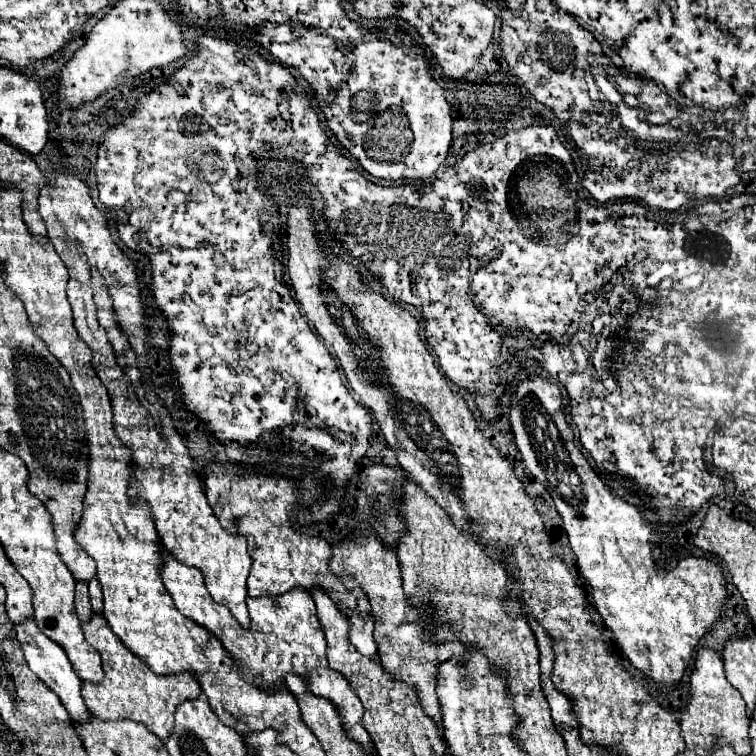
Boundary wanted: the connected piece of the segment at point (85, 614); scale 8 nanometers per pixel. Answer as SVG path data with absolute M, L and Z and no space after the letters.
M76 582L76 612L82 622L86 622L92 614L90 596L88 596L88 582Z

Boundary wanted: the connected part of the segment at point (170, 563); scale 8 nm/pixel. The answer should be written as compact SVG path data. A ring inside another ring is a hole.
M160 546L160 556L162 556L162 566L160 566L160 576L164 580L166 590L170 592L176 608L194 620L196 624L204 626L210 630L222 644L228 648L228 652L238 660L240 668L244 670L244 678L248 682L266 686L272 682L282 682L284 674L294 672L302 674L310 682L310 690L322 698L332 700L340 708L342 724L346 732L360 742L366 748L372 748L370 734L366 732L362 724L364 708L360 704L360 698L352 690L350 682L336 670L328 666L326 660L326 638L320 620L316 618L316 606L308 590L296 588L284 594L276 596L264 596L264 598L250 598L250 626L244 628L242 624L236 622L230 610L224 610L224 606L216 604L212 596L206 590L204 584L204 574L194 568L182 564L172 552L168 552L164 546Z

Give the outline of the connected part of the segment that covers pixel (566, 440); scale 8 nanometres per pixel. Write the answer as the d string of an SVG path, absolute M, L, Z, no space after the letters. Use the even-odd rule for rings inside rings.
M534 374L516 384L514 396L510 396L510 426L516 438L516 446L522 454L522 462L554 498L554 504L564 520L564 528L570 540L570 548L578 558L578 570L592 588L594 604L604 624L614 632L618 646L624 656L654 682L672 686L684 676L684 670L692 658L698 640L710 630L726 602L726 580L722 566L710 558L682 558L678 568L660 568L652 554L650 534L652 524L642 516L642 512L624 502L620 496L612 494L610 488L592 470L586 456L574 442L570 424L566 422L562 392L556 384L540 374Z

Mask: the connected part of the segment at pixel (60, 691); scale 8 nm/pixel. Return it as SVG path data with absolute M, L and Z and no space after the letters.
M26 618L24 622L14 624L14 630L16 630L16 640L18 640L20 646L22 646L22 652L24 652L24 658L26 658L28 668L30 668L40 680L44 680L44 682L60 696L60 700L62 700L64 708L70 712L72 720L76 720L76 722L86 722L88 716L90 716L90 712L88 712L88 708L86 708L86 704L84 704L84 700L82 700L82 696L80 696L80 684L82 684L82 680L80 680L78 674L74 672L74 668L72 668L72 664L70 664L70 660L68 660L64 648L62 648L60 644L56 644L54 640L50 640L46 634L42 634L34 618Z

